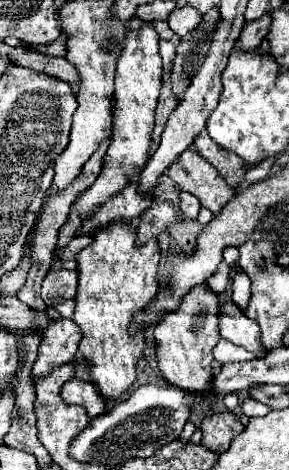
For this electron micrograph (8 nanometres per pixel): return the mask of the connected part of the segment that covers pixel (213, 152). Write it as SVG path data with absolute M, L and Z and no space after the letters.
M200 131L200 135L196 135L196 143L194 143L196 151L210 161L210 165L214 165L218 169L218 173L224 177L224 181L230 187L238 187L238 183L242 181L242 177L246 175L246 163L238 157L232 155L232 151L224 151L222 147L216 147L216 143L212 143L208 131Z

